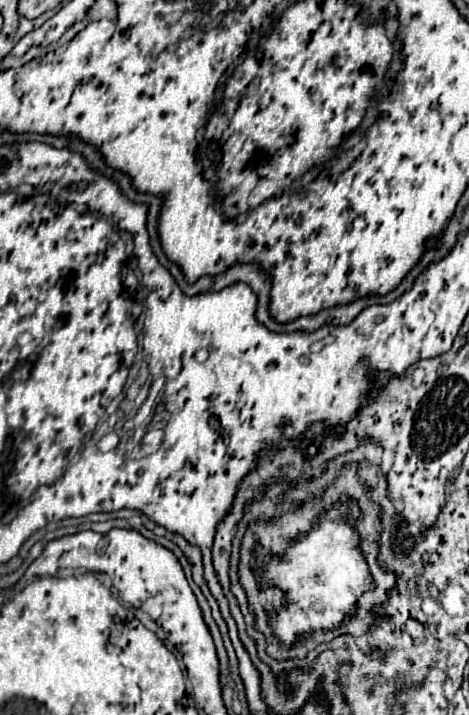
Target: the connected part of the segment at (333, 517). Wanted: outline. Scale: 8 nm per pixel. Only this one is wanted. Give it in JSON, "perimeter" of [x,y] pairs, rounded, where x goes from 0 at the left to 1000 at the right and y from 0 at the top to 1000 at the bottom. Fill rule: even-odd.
{"perimeter":[[[738,703],[704,712],[695,717],[695,726],[670,737],[665,745],[644,754],[644,759],[618,765],[610,771],[610,782],[593,790],[584,790],[576,782],[563,782],[567,801],[559,804],[559,815],[584,815],[597,824],[614,827],[614,838],[623,843],[614,855],[597,855],[580,866],[584,883],[614,905],[618,894],[627,894],[627,885],[678,877],[708,880],[708,871],[725,871],[733,866],[733,857],[755,849],[759,835],[793,821],[780,787],[759,771],[763,745],[725,729],[738,717]]]}

